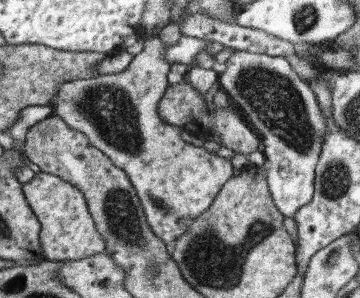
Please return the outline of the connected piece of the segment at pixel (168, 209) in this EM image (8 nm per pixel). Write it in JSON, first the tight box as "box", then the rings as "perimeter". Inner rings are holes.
{"box":[50,36,234,245],"perimeter":[[[150,36],[144,39],[143,49],[132,57],[122,72],[64,82],[58,86],[58,94],[54,96],[54,100],[50,100],[50,107],[59,120],[81,132],[92,147],[108,157],[116,168],[124,171],[137,194],[146,224],[165,245],[178,238],[194,218],[205,212],[222,185],[234,177],[234,170],[228,159],[209,154],[202,147],[182,142],[181,128],[164,124],[158,118],[158,101],[169,86],[166,73],[170,64],[163,59],[163,50],[166,47],[158,37]]]}

